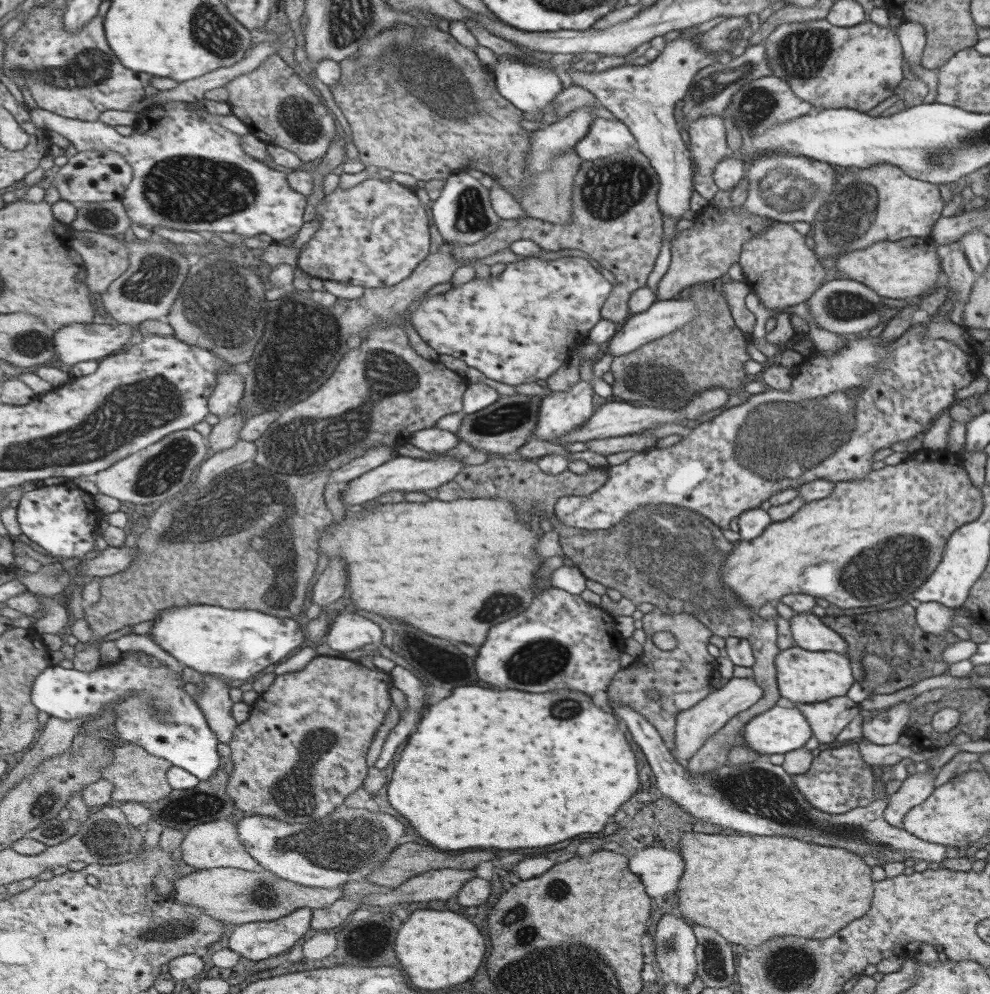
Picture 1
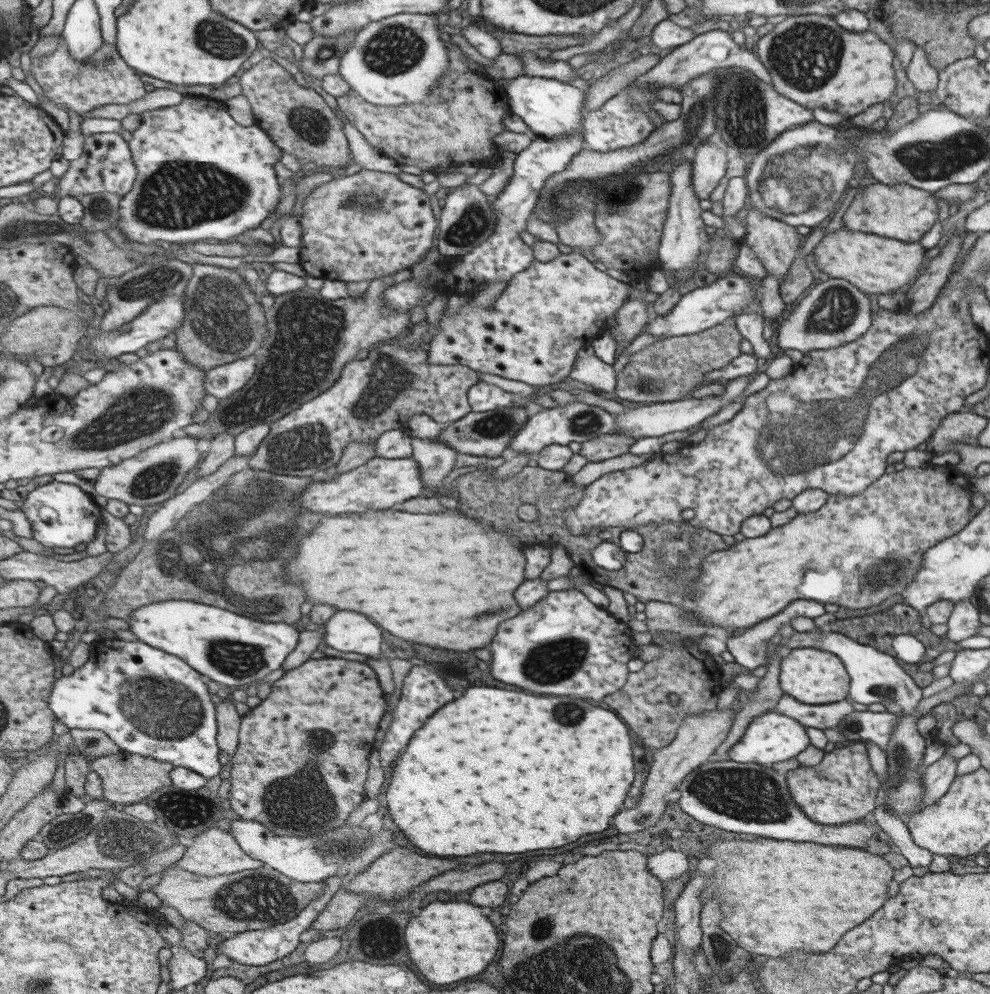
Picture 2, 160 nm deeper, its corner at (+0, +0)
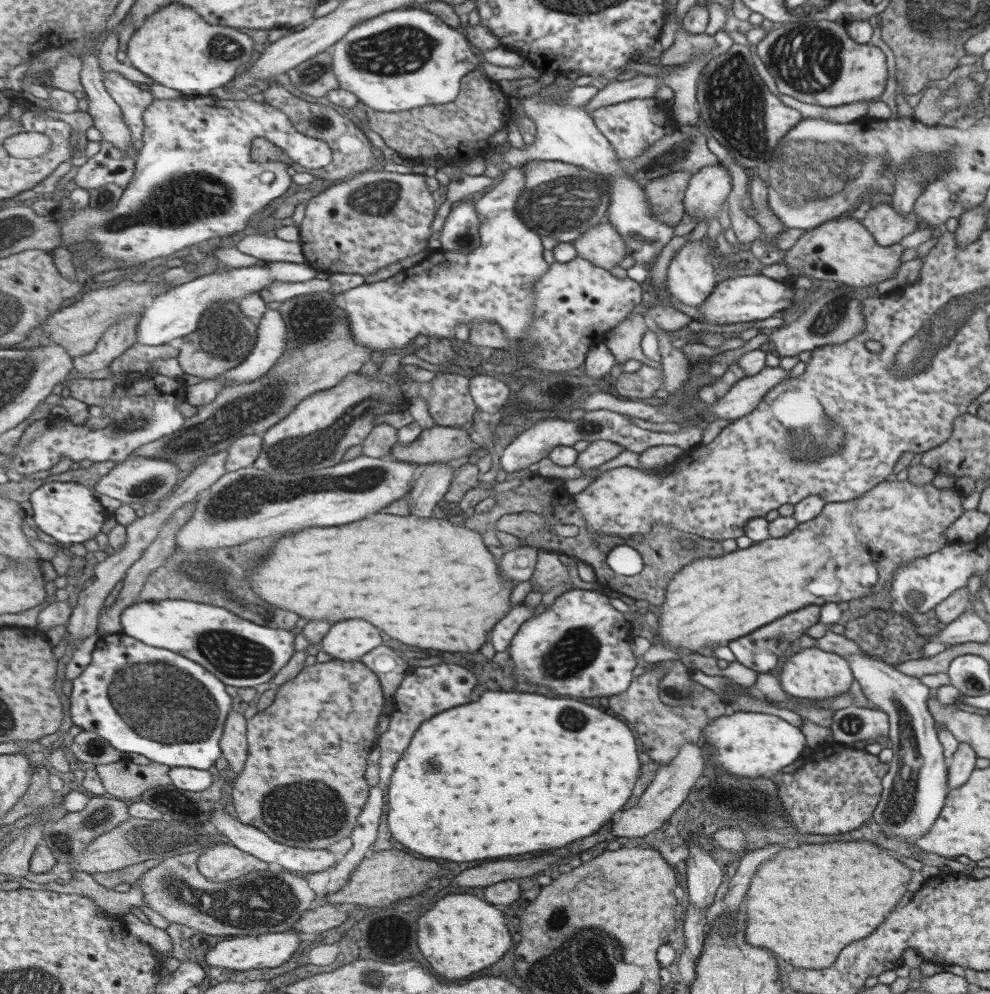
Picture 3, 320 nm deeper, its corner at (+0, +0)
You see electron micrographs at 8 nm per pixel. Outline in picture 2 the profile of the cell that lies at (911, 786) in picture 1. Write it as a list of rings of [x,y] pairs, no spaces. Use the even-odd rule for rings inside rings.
[[[943,755],[931,765],[923,768],[922,778],[919,780],[923,786],[920,808],[933,804],[949,789],[949,785],[953,783],[953,779],[956,777],[957,761],[949,755]]]

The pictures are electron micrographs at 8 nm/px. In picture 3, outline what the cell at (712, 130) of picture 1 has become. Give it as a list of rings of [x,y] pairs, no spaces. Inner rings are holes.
[[[723,165],[702,167],[687,182],[685,212],[697,221],[721,217],[721,206],[730,189],[730,176]]]

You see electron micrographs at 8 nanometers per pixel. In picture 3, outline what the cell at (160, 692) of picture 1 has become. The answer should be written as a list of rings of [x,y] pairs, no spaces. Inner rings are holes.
[[[121,632],[101,637],[97,644],[97,649],[93,653],[91,664],[85,669],[83,675],[72,682],[71,697],[67,702],[66,708],[75,727],[80,727],[83,731],[96,732],[99,736],[106,738],[117,750],[121,750],[126,755],[133,752],[143,754],[143,756],[147,756],[152,761],[172,767],[207,769],[215,766],[215,762],[223,756],[222,736],[226,730],[226,722],[230,718],[231,711],[237,710],[239,705],[240,702],[238,699],[229,696],[226,682],[215,676],[215,673],[209,672],[207,667],[204,667],[197,661],[190,660],[189,657],[172,652],[171,649],[153,648],[153,646],[141,643],[135,637]]]

